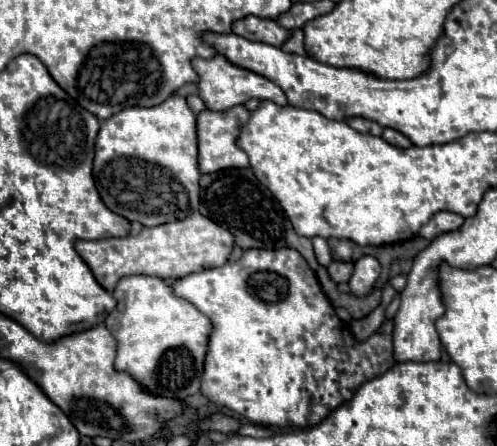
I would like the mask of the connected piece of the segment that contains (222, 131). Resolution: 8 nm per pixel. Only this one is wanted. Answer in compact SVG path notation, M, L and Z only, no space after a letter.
M235 105L229 111L201 111L197 115L197 145L199 145L199 171L201 173L215 173L221 169L245 169L249 165L247 155L237 147L237 135L245 121L249 119L249 111L243 105Z

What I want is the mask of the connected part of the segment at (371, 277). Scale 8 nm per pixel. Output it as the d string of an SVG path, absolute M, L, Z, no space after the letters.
M365 255L359 261L355 261L355 271L353 271L353 277L349 279L351 295L355 297L369 295L373 291L375 281L379 279L379 273L381 273L381 265L375 257Z

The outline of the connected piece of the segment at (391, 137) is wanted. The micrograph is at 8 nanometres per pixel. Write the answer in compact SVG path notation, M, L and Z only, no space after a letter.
M385 129L385 131L383 131L383 139L385 139L387 143L391 143L391 145L395 145L395 147L403 147L403 149L409 149L409 147L413 145L403 133L399 133L399 131L395 131L395 129Z

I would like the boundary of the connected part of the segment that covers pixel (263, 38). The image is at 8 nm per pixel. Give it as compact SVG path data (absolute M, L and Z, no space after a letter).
M249 15L249 17L235 21L231 25L231 31L235 35L245 37L245 39L269 43L269 45L275 45L275 47L279 47L289 37L289 31L283 29L281 25L277 25L275 21L261 19L261 17L255 17L255 15Z

